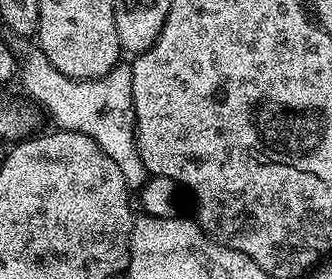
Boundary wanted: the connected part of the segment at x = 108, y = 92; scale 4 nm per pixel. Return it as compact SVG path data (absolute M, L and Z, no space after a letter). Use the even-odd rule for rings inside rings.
M23 41L18 44L17 55L21 63L21 80L30 100L37 104L52 119L60 131L80 131L85 137L93 137L113 162L121 169L128 188L138 189L149 178L139 156L135 140L135 110L133 109L133 85L131 68L127 65L114 67L100 79L74 79L65 77L45 57L38 42ZM27 59L27 60L26 60ZM47 110L47 111L46 111Z

